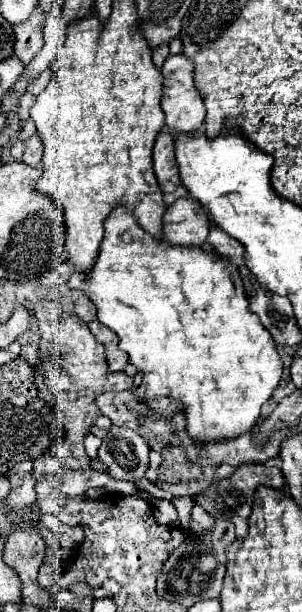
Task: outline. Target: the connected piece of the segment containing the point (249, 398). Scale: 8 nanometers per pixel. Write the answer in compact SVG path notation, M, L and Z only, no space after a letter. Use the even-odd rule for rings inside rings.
M115 207L105 219L105 237L99 255L87 273L73 273L72 289L81 289L97 307L97 319L119 335L119 347L129 353L129 361L143 371L147 399L167 395L183 403L189 421L189 435L197 441L231 439L259 421L261 405L267 403L279 385L283 373L281 355L257 315L249 311L249 299L237 275L237 267L201 247L169 245L165 237L151 237L137 223L137 217L127 207Z

